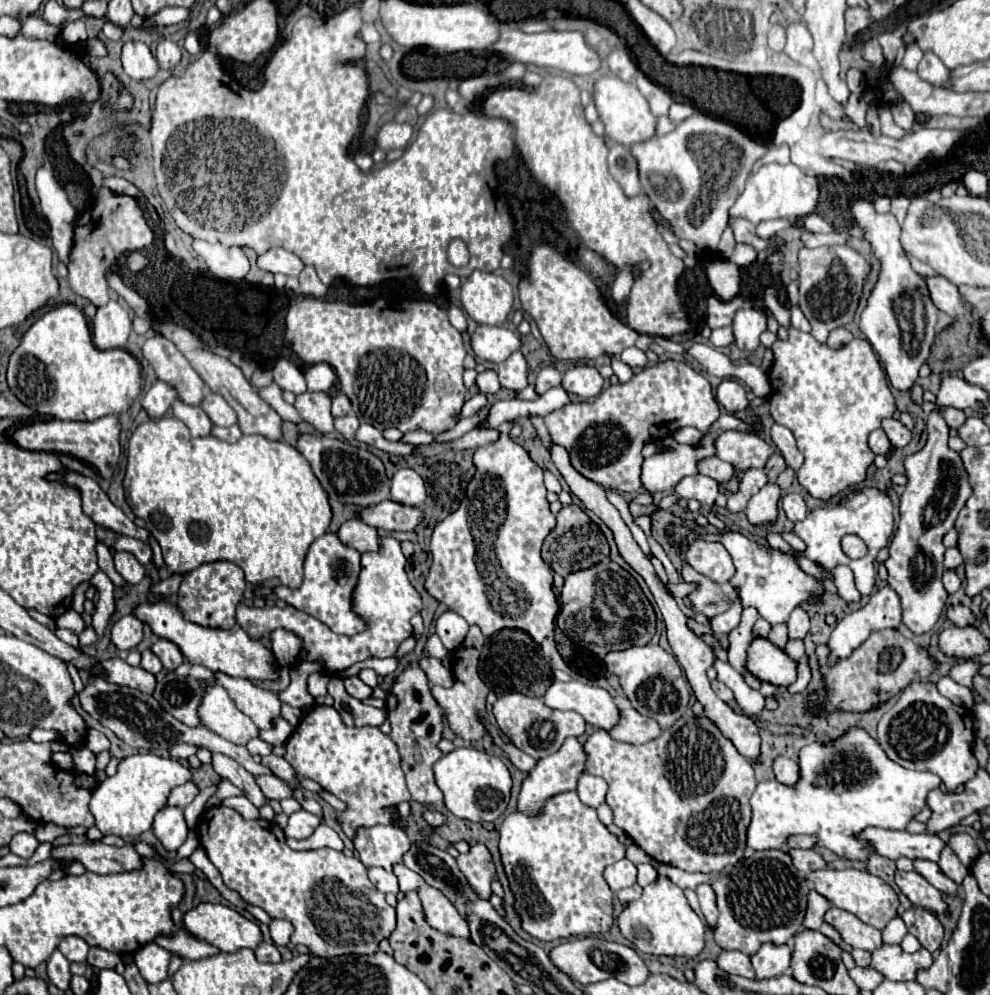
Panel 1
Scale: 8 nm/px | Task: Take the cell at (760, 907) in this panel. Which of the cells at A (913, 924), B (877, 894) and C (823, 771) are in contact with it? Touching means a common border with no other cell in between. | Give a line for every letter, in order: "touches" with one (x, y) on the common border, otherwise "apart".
A: apart
B: touches (807, 881)
C: touches (770, 848)

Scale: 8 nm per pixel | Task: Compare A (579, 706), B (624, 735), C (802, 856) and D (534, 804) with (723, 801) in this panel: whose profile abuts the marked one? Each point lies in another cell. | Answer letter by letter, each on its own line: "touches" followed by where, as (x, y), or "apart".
A: touches (599, 728)
B: touches (630, 742)
C: apart
D: touches (587, 757)

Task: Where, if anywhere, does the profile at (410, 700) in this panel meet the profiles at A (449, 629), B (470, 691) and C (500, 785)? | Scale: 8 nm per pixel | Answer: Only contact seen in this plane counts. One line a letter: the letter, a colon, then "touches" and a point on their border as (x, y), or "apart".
A: apart
B: touches (438, 703)
C: touches (435, 779)

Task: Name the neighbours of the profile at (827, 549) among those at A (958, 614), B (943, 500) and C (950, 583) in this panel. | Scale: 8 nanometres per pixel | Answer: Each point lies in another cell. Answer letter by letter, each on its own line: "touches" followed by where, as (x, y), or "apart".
A: apart
B: touches (890, 536)
C: apart

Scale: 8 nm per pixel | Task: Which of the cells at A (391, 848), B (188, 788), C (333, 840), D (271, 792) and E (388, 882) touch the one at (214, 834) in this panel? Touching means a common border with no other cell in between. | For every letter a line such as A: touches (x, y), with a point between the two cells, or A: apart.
A: touches (361, 861)
B: apart
C: touches (310, 850)
D: apart
E: touches (373, 883)

